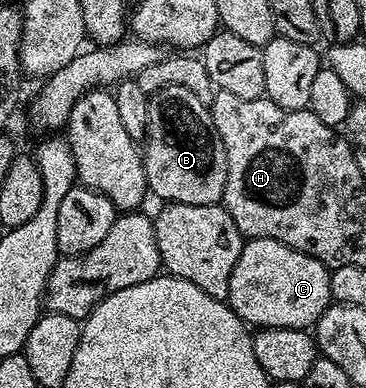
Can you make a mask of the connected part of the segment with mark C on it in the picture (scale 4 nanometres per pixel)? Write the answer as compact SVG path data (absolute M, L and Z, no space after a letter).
M250 238L242 245L241 255L231 272L229 307L253 328L316 327L319 316L331 305L329 267L293 250L279 240Z

